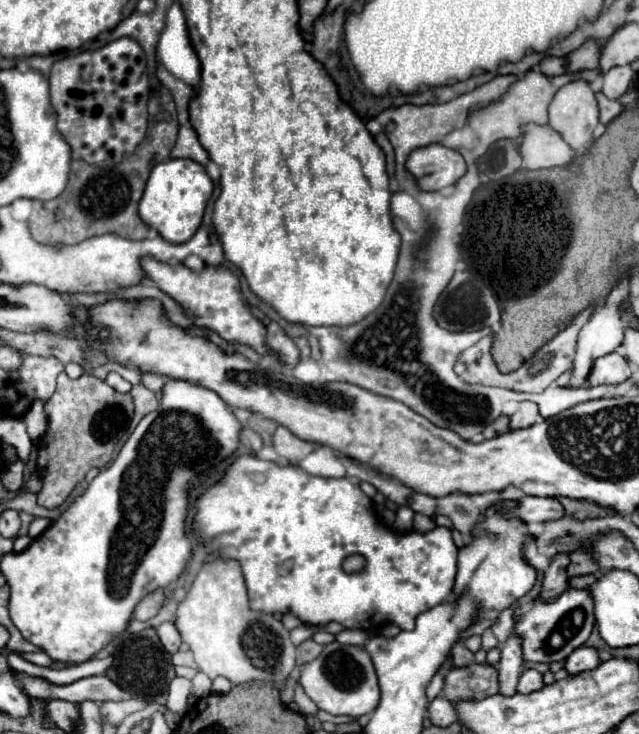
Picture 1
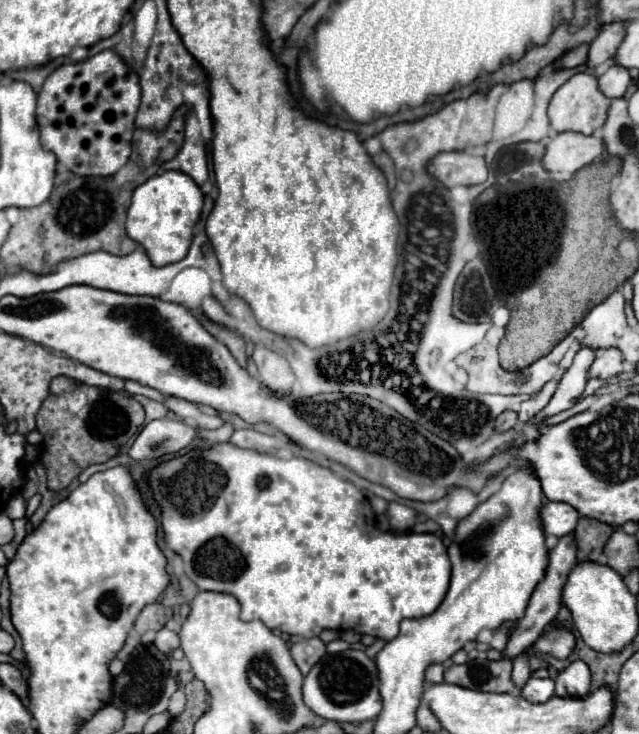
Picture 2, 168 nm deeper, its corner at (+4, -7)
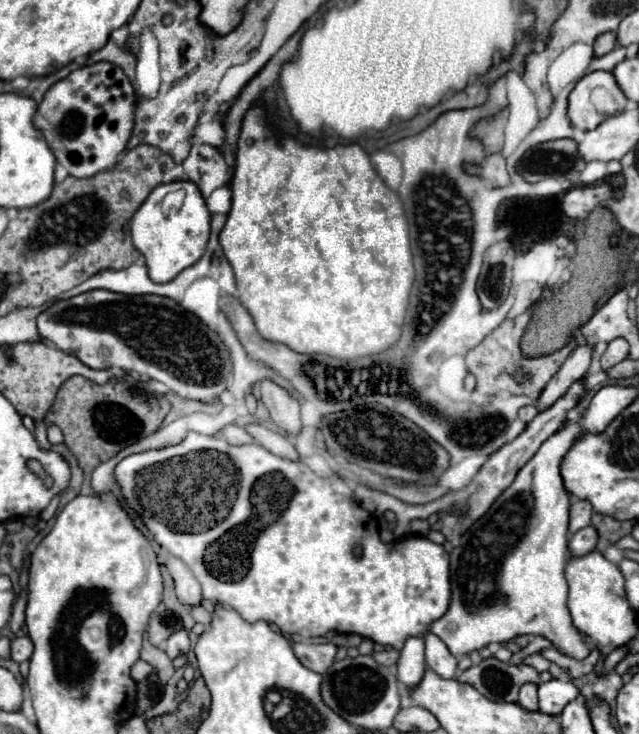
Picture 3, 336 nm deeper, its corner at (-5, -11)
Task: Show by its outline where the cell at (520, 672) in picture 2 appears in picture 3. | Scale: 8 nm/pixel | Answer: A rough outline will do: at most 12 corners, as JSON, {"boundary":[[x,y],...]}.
{"boundary":[[533,682],[521,686],[519,704],[537,710],[537,686]]}

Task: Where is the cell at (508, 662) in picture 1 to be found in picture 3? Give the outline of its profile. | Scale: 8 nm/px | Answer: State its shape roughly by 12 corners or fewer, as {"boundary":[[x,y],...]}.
{"boundary":[[587,526],[571,536],[571,558],[595,550],[597,532]]}

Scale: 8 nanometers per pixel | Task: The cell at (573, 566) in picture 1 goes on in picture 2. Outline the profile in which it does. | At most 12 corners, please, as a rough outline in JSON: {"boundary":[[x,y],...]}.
{"boundary":[[580,518],[578,562],[598,560],[614,526]]}

